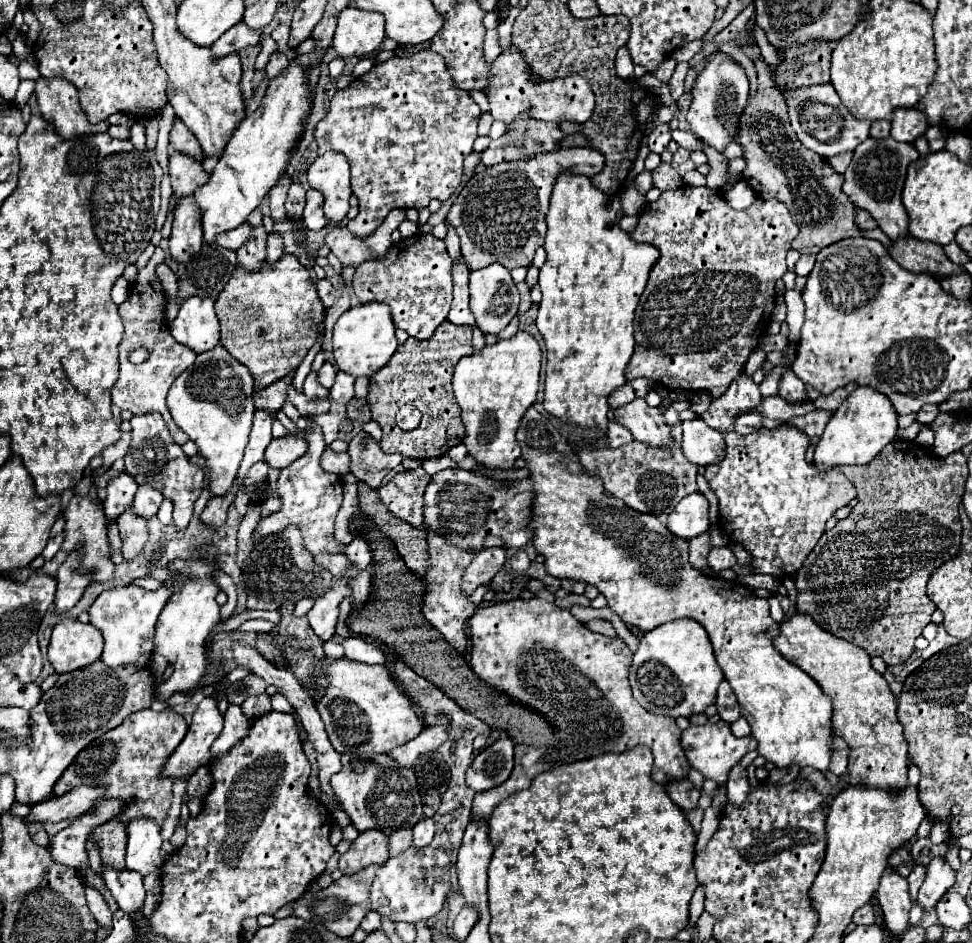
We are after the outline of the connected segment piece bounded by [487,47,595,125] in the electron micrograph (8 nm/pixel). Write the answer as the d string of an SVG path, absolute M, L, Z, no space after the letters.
M509 47L507 51L503 51L491 63L487 99L489 99L491 115L497 121L503 121L505 125L509 125L525 109L531 109L529 115L541 121L585 123L593 115L593 107L595 107L595 95L591 91L589 81L585 81L583 77L565 77L565 79L555 79L555 81L545 81L541 85L535 85L527 71L527 65L523 63L515 47Z

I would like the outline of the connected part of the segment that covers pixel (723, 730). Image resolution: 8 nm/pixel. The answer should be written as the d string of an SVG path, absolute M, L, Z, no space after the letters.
M717 721L717 723L705 723L705 725L691 725L681 735L681 745L685 749L685 755L693 769L697 769L705 779L713 779L715 783L723 785L729 779L729 769L737 765L749 751L757 747L757 741L753 737L735 737L729 729L729 723Z

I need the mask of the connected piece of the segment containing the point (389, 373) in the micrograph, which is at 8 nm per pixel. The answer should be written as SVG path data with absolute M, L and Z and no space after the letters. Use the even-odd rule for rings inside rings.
M445 321L427 341L417 341L409 337L403 345L397 347L391 361L371 377L369 409L373 419L383 429L381 449L385 453L399 453L403 457L425 461L433 457L443 457L453 445L459 445L463 441L465 425L461 421L459 405L453 397L451 375L457 361L471 353L471 327ZM405 405L413 405L421 411L421 423L413 431L399 429L395 421L397 411Z

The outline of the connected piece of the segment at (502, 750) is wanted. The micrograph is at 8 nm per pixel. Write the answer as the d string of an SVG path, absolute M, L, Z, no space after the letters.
M509 737L495 741L485 747L467 769L467 783L477 791L487 791L501 785L513 769L513 749L515 743Z

